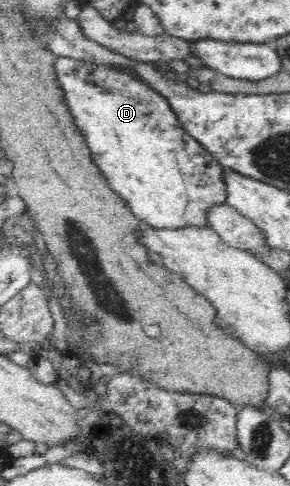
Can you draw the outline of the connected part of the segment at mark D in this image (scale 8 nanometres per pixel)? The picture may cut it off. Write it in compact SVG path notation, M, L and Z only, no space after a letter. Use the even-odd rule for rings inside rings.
M62 56L55 57L54 64L70 112L79 131L88 139L86 142L94 155L92 159L102 167L110 188L130 203L134 215L154 230L209 227L210 209L226 204L228 198L225 171L218 159L184 130L167 101L137 77L117 67Z

